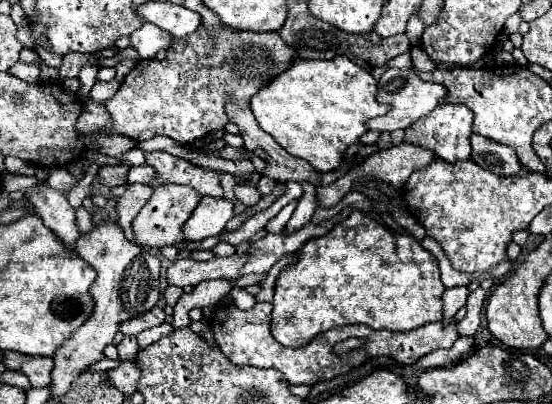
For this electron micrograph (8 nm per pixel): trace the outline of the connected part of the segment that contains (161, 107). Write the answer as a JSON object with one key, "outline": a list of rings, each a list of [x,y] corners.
{"outline":[[[200,24],[194,34],[174,40],[164,60],[140,60],[132,68],[116,96],[106,102],[106,108],[112,114],[112,126],[106,132],[118,132],[136,142],[154,136],[168,136],[178,144],[190,146],[214,130],[224,130],[228,124],[226,102],[250,108],[250,98],[278,74],[286,72],[296,58],[296,50],[288,46],[278,32],[240,32],[232,28],[216,28],[208,32],[208,28]]]}

